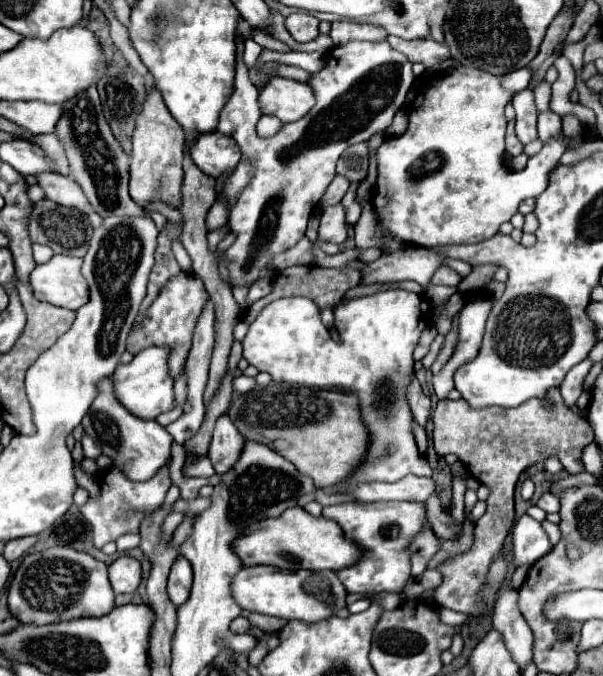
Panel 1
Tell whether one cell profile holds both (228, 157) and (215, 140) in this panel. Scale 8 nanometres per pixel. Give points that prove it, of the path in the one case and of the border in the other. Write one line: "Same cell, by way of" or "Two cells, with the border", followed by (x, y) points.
Same cell, by way of (215, 150)

